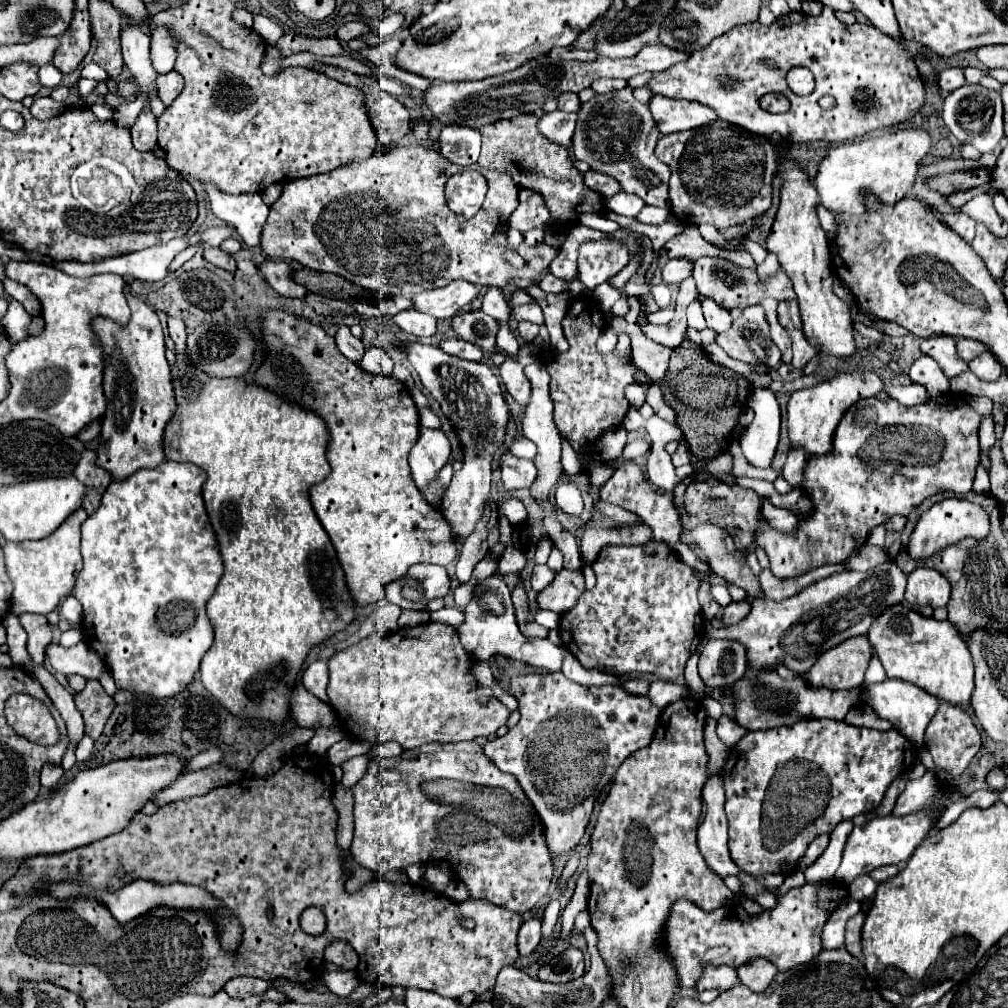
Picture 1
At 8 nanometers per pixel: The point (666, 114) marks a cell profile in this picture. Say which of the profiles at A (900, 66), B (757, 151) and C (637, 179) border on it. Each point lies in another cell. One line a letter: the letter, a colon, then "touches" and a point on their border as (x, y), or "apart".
A: touches (689, 100)
B: touches (689, 128)
C: touches (653, 119)

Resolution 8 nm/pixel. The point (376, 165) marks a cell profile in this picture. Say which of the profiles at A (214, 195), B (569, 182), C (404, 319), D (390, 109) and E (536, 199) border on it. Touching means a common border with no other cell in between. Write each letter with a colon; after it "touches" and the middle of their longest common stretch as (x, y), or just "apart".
A: touches (262, 228)
B: touches (501, 173)
C: apart
D: touches (386, 148)
E: touches (514, 209)

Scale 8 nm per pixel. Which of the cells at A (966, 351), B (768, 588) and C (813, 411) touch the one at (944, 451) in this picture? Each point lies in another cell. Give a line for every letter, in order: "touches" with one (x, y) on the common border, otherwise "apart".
A: apart
B: touches (803, 572)
C: touches (837, 426)

